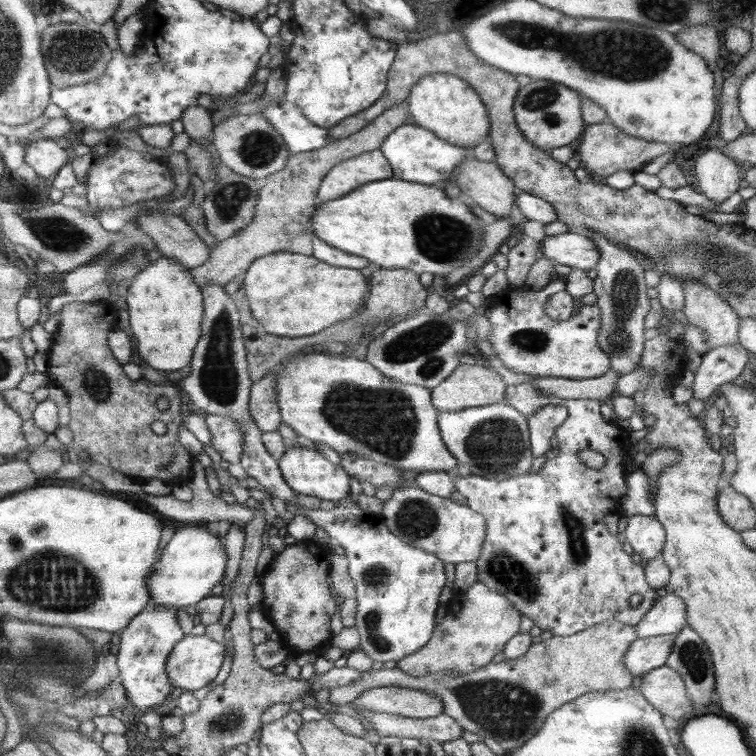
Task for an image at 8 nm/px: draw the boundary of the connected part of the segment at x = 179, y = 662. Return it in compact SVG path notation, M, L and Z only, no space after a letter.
M185 635L166 662L168 679L176 688L193 692L214 681L224 660L224 644L205 635Z

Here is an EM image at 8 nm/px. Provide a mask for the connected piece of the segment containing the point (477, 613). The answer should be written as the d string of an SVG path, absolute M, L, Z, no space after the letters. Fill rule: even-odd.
M476 581L464 592L455 591L448 601L448 612L431 634L430 641L416 653L402 658L397 668L412 677L452 671L468 674L484 667L502 653L506 643L519 634L521 612L499 592Z

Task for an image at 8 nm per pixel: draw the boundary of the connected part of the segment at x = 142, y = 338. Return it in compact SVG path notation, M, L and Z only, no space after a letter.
M161 255L135 274L126 288L130 332L136 339L138 356L166 374L191 364L194 347L202 337L203 294L189 270L175 258Z

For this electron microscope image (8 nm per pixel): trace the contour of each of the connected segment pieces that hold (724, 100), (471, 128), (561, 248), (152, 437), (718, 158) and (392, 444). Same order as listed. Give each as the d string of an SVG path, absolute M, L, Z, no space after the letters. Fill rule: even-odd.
M732 75L722 84L718 116L720 116L720 136L726 142L736 140L744 132L749 131L739 113L739 90L742 82L743 79Z
M427 74L423 76L413 87L408 98L411 121L414 124L433 132L438 138L446 142L455 143L456 146L473 150L482 141L488 138L490 121L482 99L476 91L463 78L454 74Z
M568 231L558 236L546 236L541 244L541 252L556 264L564 264L580 270L595 269L599 261L596 243L586 236Z
M107 301L72 302L61 309L61 320L57 331L53 333L53 343L47 355L48 368L46 373L51 383L60 387L67 394L70 409L68 428L74 434L73 443L86 450L92 462L103 464L121 472L126 476L140 478L160 478L173 485L180 485L189 479L193 464L193 455L179 442L178 434L182 423L182 408L180 407L180 392L175 382L168 381L166 385L156 385L144 379L132 381L122 370L108 346L108 333L118 328L119 308ZM164 396L169 401L167 410L159 410L156 400ZM161 420L166 424L168 432L164 436L154 434L150 424Z
M720 150L704 152L694 166L702 194L716 204L726 201L740 189L740 165Z
M324 350L299 353L275 371L281 419L298 436L326 444L340 455L356 453L402 471L448 472L458 466L442 441L439 410L432 404L431 389L396 382L346 352L344 356Z

